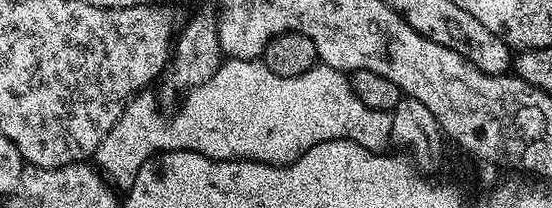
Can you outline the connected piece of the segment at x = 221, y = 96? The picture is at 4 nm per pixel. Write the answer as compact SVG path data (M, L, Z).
M229 58L222 61L221 67L203 84L192 87L188 91L185 103L168 118L157 107L155 99L149 92L135 94L125 106L119 120L107 132L103 144L99 144L95 155L98 167L114 183L128 184L143 168L143 164L154 154L166 150L190 150L203 156L213 158L217 162L223 160L244 160L246 162L266 162L268 166L285 166L294 162L307 148L315 144L323 144L327 140L346 138L355 140L355 144L363 144L363 148L378 152L390 145L392 113L384 110L367 110L356 108L349 110L345 103L347 98L347 78L342 71L332 70L329 66L318 64L312 66L303 76L280 78L265 67L264 61L252 58Z

